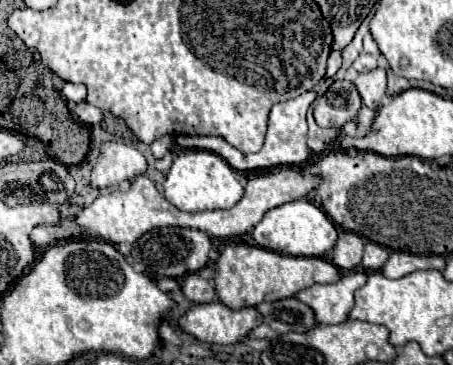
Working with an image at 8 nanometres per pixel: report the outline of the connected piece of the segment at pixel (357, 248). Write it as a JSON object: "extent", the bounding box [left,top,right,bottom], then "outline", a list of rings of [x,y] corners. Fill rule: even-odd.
{"extent":[332,232,366,270],"outline":[[[340,232],[340,238],[332,250],[332,262],[342,270],[354,270],[360,266],[366,240],[354,232]]]}

